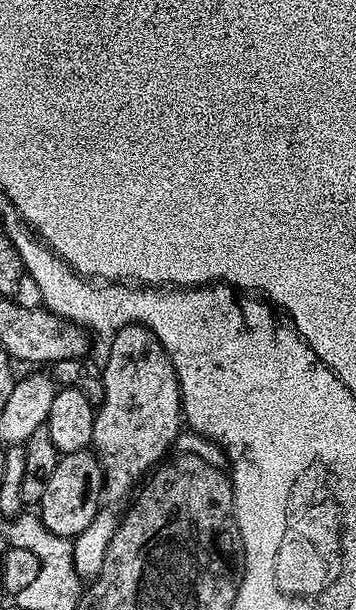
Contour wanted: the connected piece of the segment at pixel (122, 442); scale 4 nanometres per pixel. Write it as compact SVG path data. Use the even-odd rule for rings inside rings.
M128 324L113 333L108 344L109 357L101 368L103 398L95 408L92 443L103 469L106 505L128 497L142 477L166 459L165 451L183 429L181 387L155 333L142 324Z

